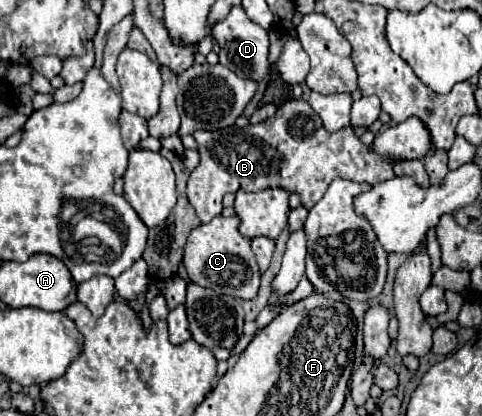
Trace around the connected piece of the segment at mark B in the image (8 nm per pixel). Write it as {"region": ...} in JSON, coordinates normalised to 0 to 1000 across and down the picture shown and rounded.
{"region":[[[631,238],[581,248],[568,281],[535,300],[510,300],[502,310],[473,305],[444,320],[407,315],[402,329],[411,339],[415,397],[390,430],[390,478],[419,536],[461,512],[461,474],[473,459],[585,450],[602,464],[618,464],[631,498],[647,498],[697,425],[768,445],[817,425],[813,397],[772,368],[768,353],[751,349],[730,305],[714,305],[697,320],[676,315],[664,281]]]}

